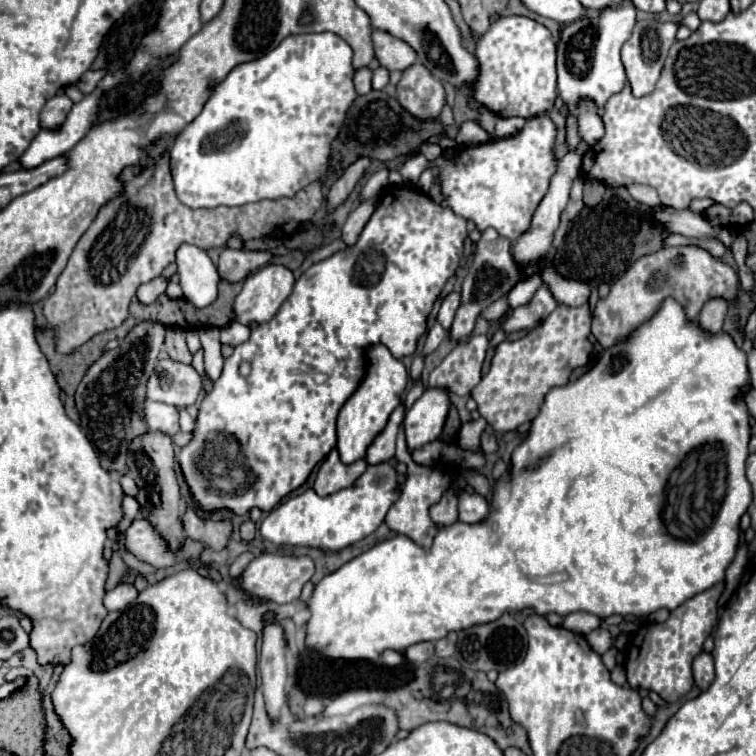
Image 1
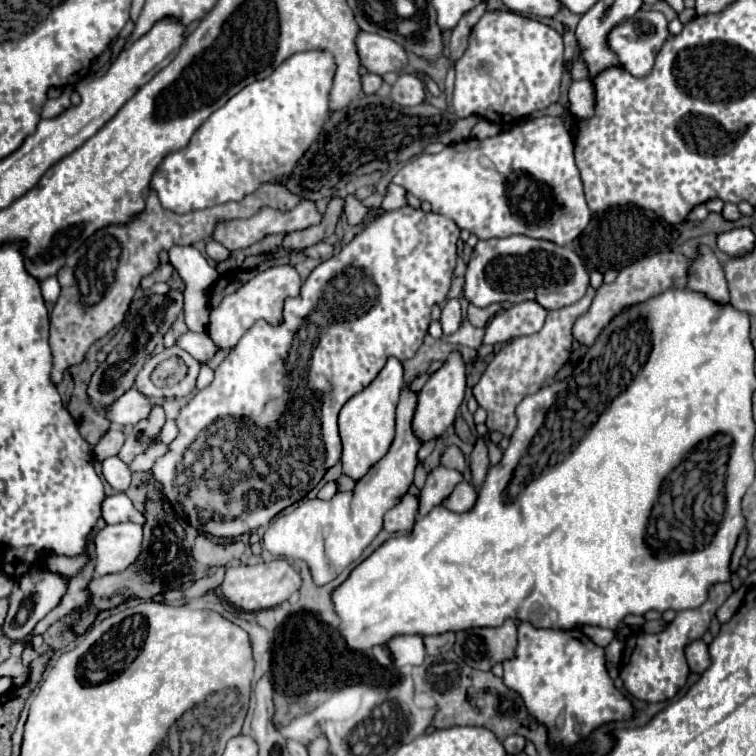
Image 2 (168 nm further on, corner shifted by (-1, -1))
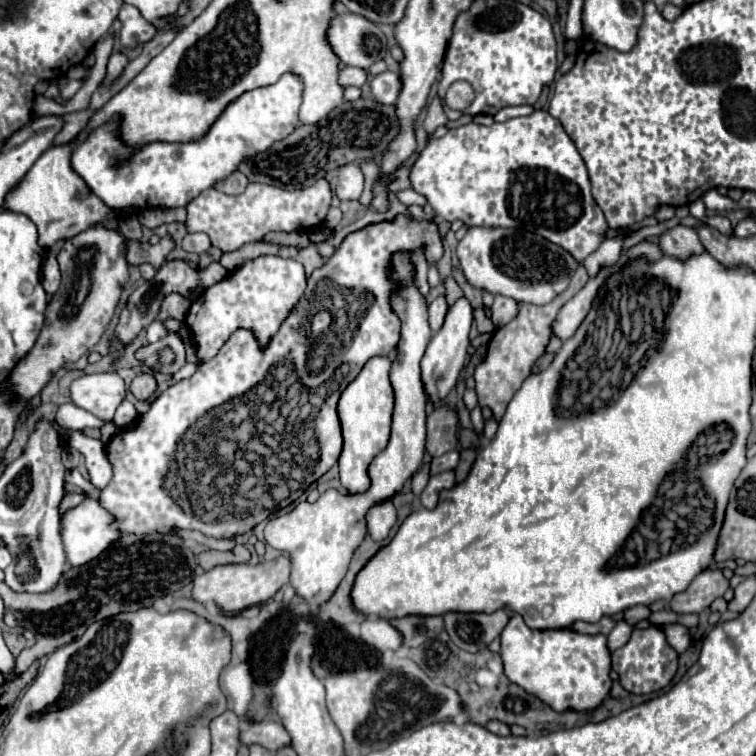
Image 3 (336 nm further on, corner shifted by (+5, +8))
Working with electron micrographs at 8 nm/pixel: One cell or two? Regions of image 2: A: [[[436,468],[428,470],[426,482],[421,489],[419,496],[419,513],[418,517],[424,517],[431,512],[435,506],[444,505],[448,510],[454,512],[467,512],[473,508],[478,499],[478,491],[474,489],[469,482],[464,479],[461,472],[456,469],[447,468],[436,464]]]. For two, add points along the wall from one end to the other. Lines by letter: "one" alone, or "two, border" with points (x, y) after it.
A: two, border (464, 480), (462, 479), (443, 499), (443, 504)

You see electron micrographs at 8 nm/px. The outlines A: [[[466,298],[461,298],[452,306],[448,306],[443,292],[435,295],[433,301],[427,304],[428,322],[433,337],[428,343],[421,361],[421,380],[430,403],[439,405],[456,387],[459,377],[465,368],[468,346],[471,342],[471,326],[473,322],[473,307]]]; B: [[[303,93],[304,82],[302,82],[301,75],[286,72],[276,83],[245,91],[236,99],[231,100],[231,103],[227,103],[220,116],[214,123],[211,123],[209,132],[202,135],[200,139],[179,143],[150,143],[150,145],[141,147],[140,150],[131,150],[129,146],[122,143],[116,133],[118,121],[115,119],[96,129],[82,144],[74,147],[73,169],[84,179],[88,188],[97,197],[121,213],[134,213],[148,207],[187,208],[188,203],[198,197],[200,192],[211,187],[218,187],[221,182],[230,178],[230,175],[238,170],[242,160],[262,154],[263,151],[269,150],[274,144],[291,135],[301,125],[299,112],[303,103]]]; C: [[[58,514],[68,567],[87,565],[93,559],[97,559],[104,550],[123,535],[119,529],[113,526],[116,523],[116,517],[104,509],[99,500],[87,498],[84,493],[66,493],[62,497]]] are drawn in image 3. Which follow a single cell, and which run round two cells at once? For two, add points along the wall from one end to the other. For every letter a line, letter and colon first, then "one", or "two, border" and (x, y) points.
A: two, border (449, 306), (441, 326), (433, 334)
B: one
C: two, border (86, 498), (75, 507), (69, 509), (62, 516), (61, 523)

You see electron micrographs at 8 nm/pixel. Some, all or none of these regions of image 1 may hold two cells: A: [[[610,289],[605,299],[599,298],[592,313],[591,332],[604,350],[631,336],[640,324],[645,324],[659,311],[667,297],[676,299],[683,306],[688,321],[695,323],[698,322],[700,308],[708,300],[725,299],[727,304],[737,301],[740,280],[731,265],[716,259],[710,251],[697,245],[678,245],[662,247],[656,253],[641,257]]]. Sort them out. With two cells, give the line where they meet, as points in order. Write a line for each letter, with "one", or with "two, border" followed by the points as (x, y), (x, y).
A: one

